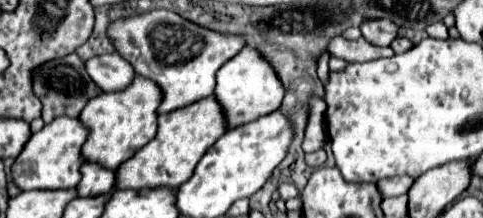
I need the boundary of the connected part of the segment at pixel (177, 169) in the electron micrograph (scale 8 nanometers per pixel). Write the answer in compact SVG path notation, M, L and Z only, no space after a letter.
M213 97L167 115L159 115L157 135L149 141L149 145L145 145L137 155L115 169L115 187L139 191L145 187L153 189L169 185L169 189L177 189L181 183L189 181L197 161L223 135L223 131L225 129L221 129L221 109L217 109L217 101L213 101Z

